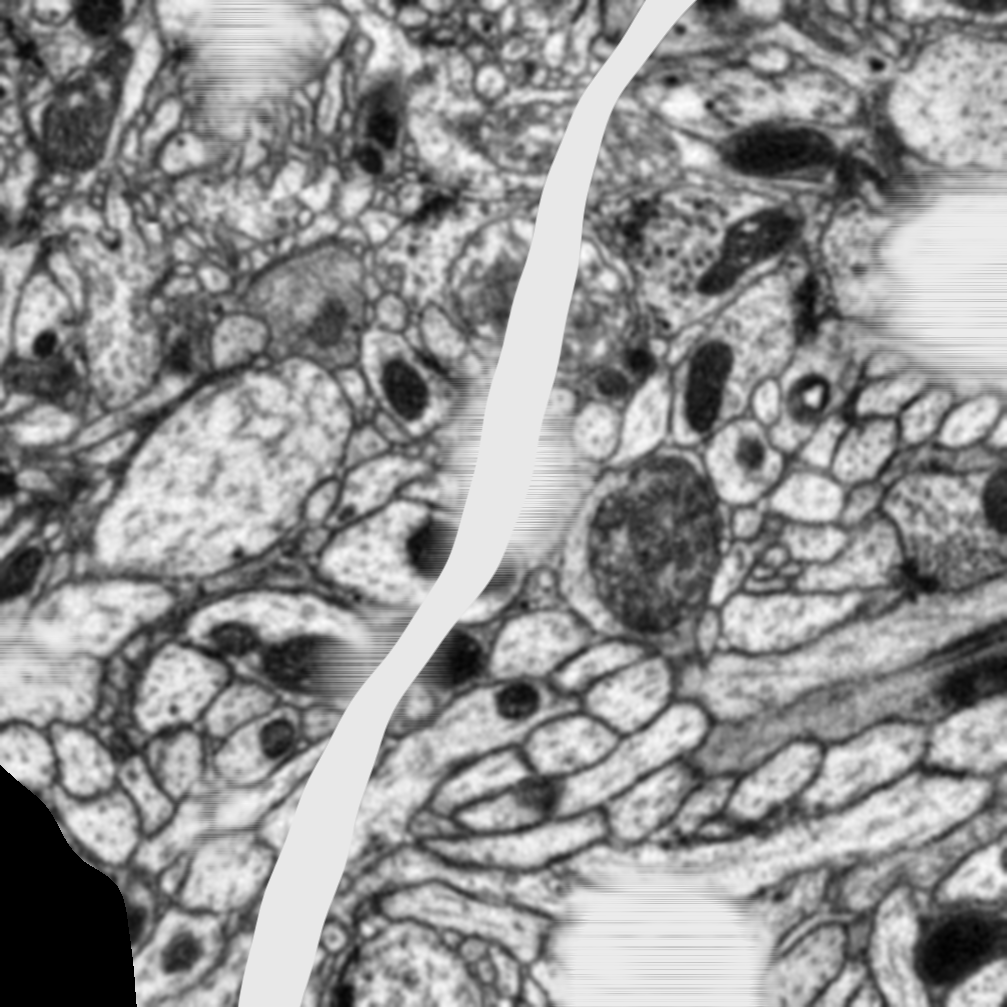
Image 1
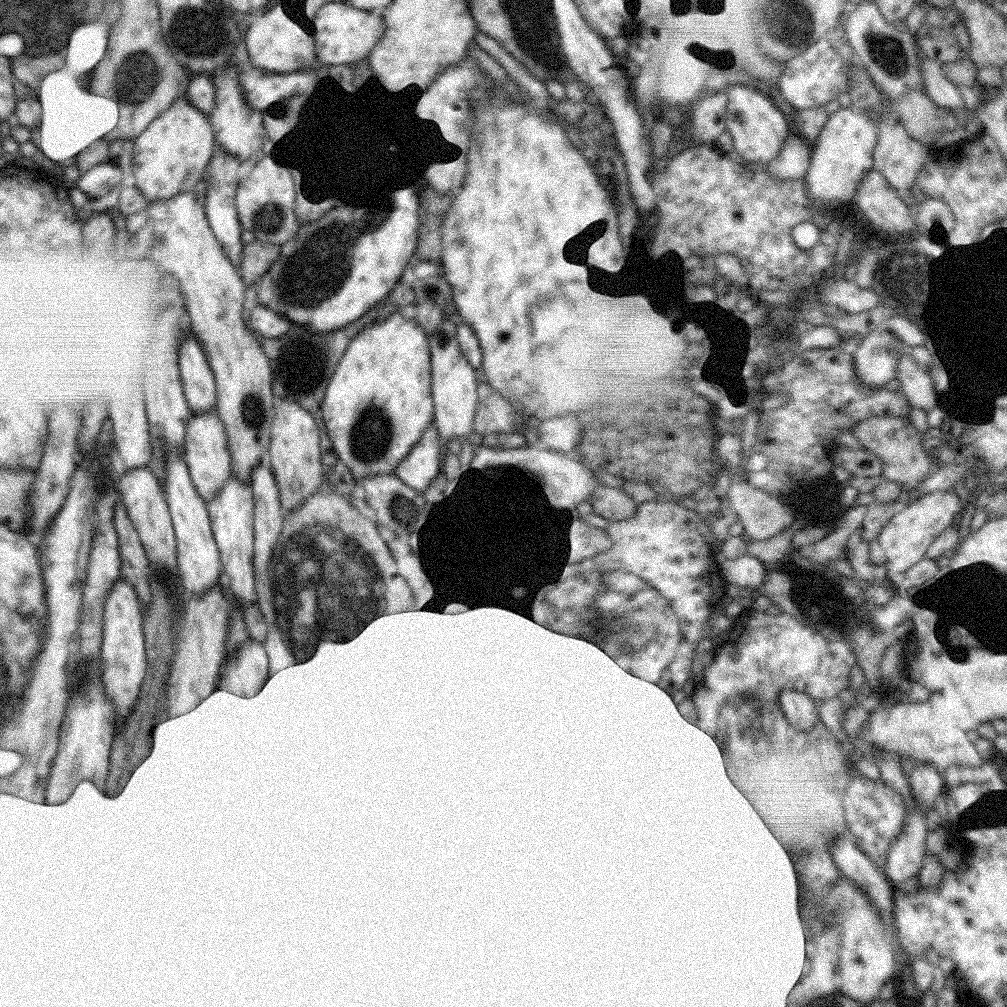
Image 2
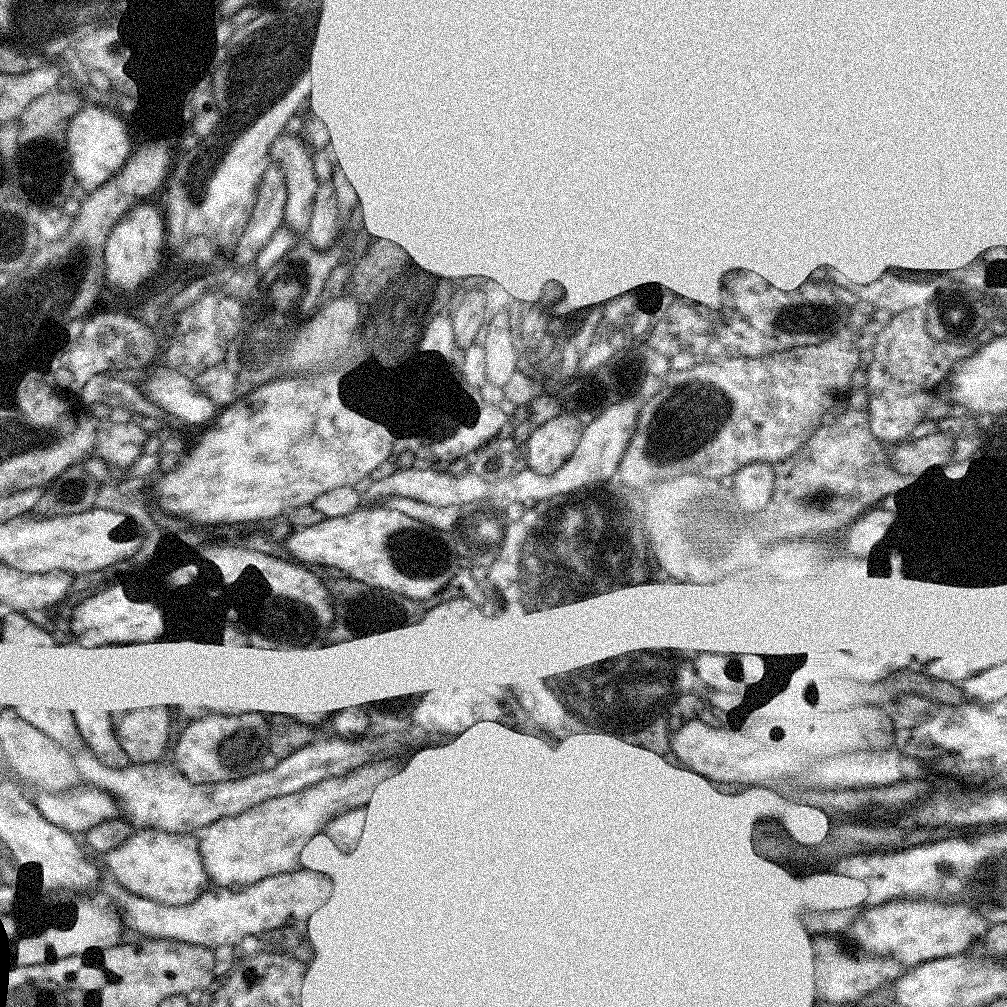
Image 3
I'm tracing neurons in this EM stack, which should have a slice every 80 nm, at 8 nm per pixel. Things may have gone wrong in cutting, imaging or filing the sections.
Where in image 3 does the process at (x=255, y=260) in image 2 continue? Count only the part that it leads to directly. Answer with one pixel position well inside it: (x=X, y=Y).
(x=288, y=737)

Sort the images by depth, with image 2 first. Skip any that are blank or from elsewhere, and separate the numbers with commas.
2, 1, 3

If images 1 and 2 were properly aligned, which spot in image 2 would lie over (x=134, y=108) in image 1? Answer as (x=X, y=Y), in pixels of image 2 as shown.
(x=925, y=345)

